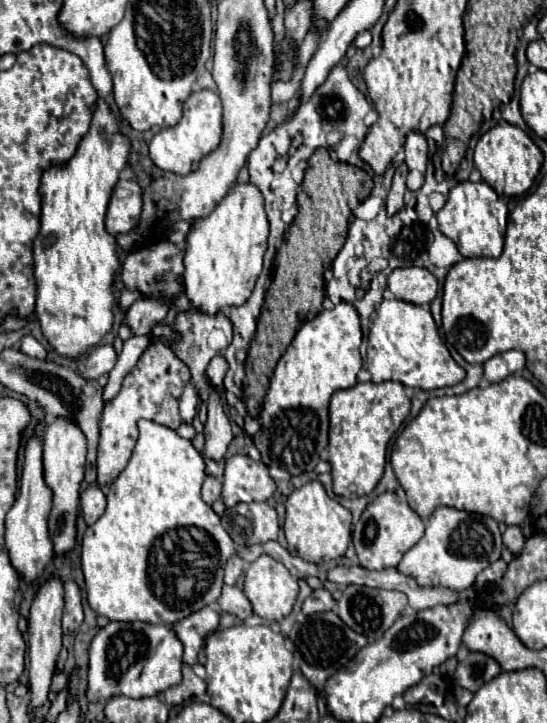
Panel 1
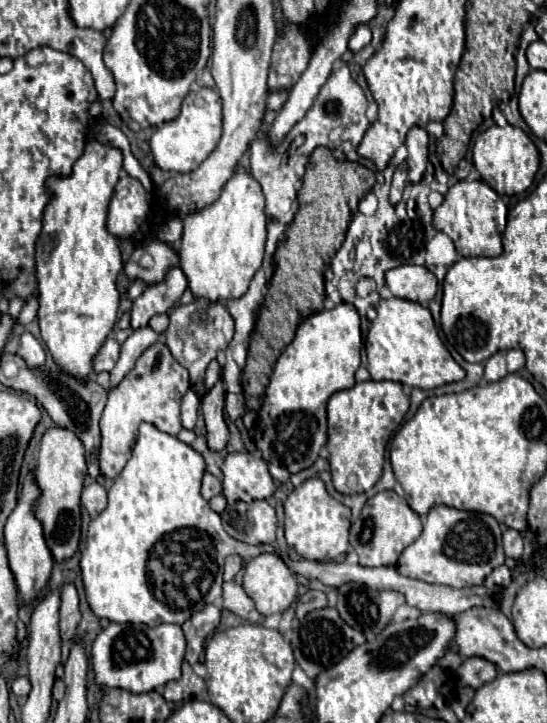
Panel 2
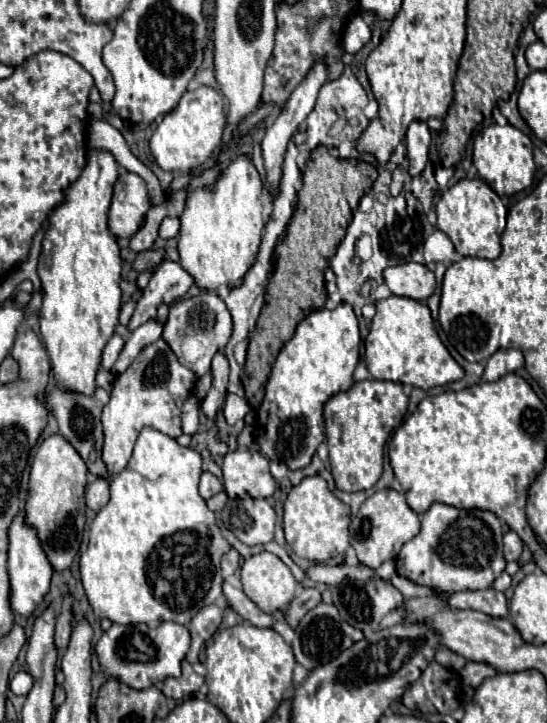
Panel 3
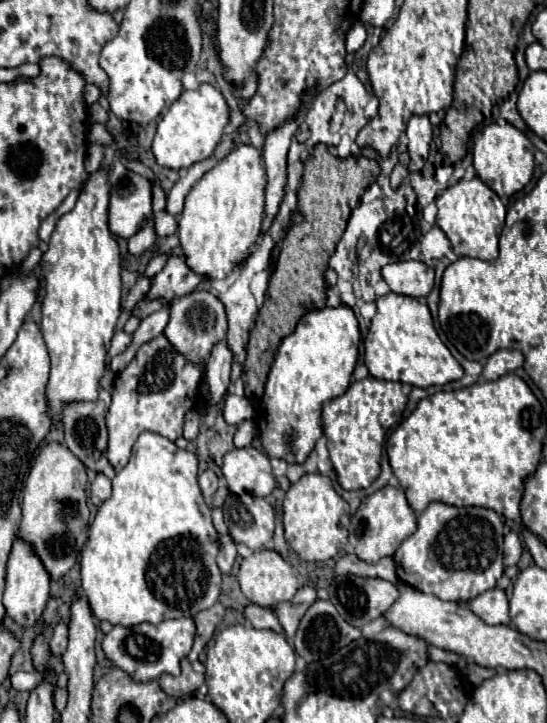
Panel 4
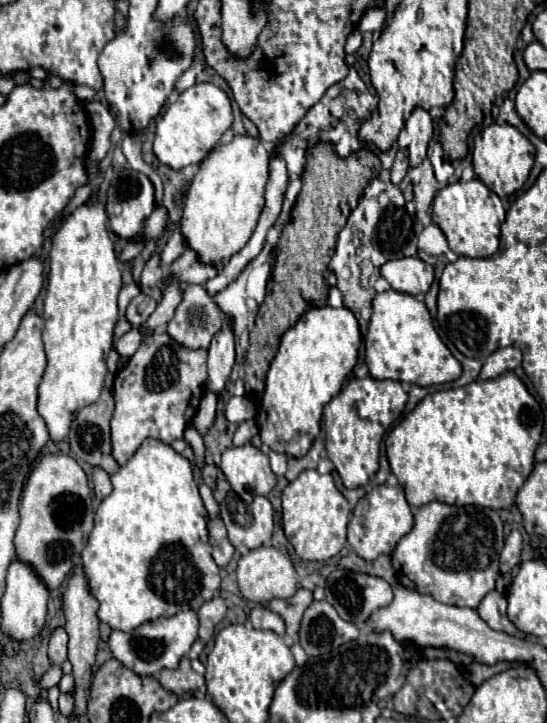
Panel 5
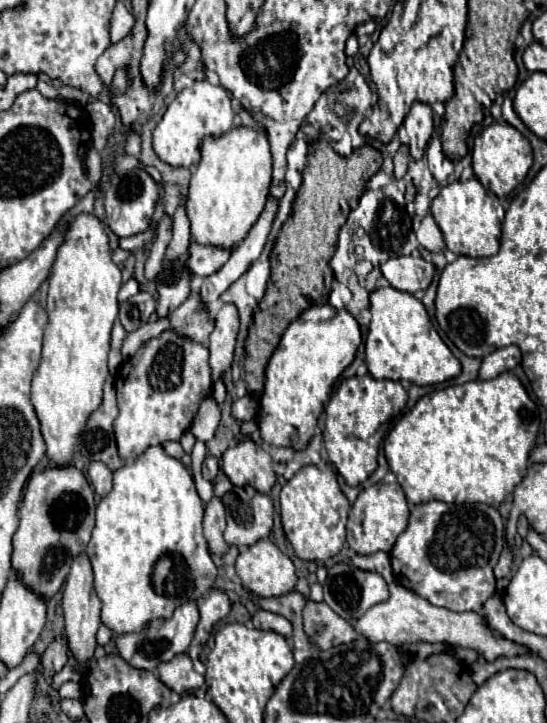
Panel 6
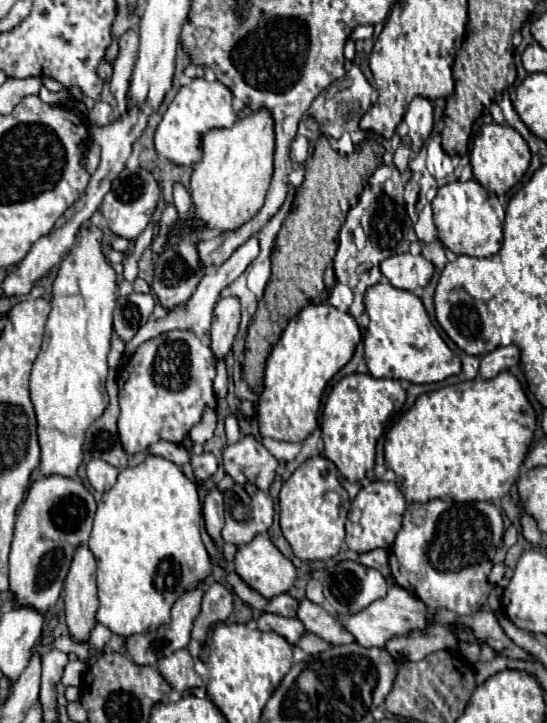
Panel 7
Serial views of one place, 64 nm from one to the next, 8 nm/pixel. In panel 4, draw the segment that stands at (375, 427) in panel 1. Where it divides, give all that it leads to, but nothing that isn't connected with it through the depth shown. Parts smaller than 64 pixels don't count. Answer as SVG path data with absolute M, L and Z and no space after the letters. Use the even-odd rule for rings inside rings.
M368 376L364 380L354 380L342 396L330 400L324 406L322 422L324 422L324 434L328 438L328 452L338 482L344 490L368 488L378 478L380 456L386 434L402 420L406 400L408 398L402 392L400 382L388 382Z

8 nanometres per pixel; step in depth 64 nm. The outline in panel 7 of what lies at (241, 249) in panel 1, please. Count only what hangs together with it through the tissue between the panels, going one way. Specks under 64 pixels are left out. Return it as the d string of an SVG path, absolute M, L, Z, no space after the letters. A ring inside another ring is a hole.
M258 110L240 118L232 128L210 130L202 138L202 152L202 160L194 166L190 180L192 214L196 220L202 220L198 230L236 232L264 206L272 180L274 134L270 114L266 110Z

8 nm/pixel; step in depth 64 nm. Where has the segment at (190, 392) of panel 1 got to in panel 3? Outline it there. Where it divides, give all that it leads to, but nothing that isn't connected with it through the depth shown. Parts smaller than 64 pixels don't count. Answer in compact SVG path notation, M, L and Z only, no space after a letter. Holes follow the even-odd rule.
M190 396L182 406L182 432L184 434L194 434L196 432L196 428L198 428L198 410L200 410L198 398Z

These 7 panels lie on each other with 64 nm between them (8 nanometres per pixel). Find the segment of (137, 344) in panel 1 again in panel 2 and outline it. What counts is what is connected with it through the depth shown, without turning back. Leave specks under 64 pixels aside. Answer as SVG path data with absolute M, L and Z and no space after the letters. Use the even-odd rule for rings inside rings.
M150 326L134 330L126 338L126 342L122 344L122 350L120 350L120 358L110 372L110 390L114 390L122 382L122 378L132 370L132 366L140 358L140 354L158 340L160 340L160 334L156 334Z

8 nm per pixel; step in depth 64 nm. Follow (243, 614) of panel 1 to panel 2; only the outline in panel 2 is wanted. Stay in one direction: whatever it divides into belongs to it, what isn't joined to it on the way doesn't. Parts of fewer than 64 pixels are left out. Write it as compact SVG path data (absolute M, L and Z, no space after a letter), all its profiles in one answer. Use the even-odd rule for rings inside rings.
M234 582L224 584L224 608L234 612L236 616L248 620L248 622L254 622L254 624L258 624L264 618L258 610L254 616L254 602L246 596L242 586L238 586Z

